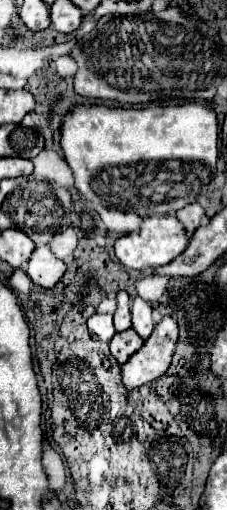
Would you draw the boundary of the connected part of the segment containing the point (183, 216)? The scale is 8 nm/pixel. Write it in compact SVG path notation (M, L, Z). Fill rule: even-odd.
M194 204L194 206L186 206L186 208L178 210L176 216L186 226L186 230L190 230L190 234L192 234L202 224L202 220L206 218L206 210L200 204Z

